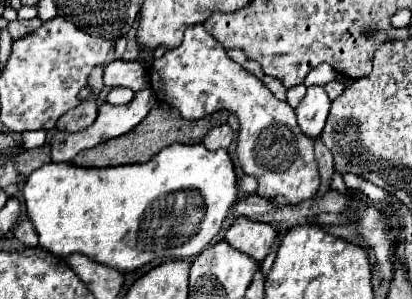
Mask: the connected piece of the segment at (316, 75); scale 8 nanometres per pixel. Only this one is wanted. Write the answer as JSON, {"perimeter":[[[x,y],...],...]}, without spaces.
{"perimeter":[[[317,65],[315,69],[311,69],[311,73],[305,77],[305,85],[311,87],[311,85],[327,85],[329,81],[333,81],[337,77],[335,69],[331,69],[329,65]]]}

